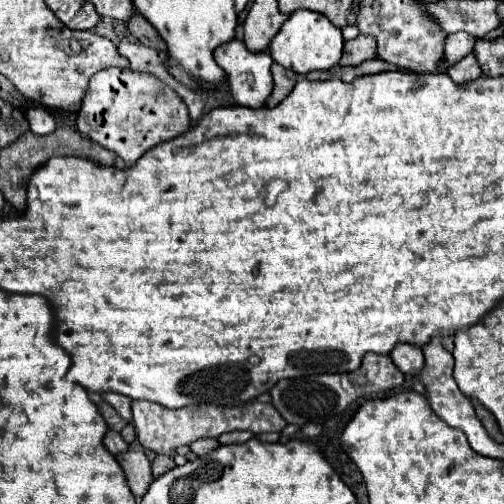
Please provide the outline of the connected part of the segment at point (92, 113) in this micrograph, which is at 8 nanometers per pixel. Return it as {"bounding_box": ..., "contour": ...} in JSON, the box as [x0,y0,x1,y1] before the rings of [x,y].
{"bounding_box":[76,68,190,166],"contour":[[[106,68],[90,78],[90,88],[76,116],[76,128],[90,140],[120,156],[126,166],[132,166],[152,146],[186,132],[190,128],[190,116],[180,96],[156,80],[156,76]]]}

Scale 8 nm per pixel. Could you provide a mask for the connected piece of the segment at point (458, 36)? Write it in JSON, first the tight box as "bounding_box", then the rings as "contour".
{"bounding_box":[436,32,476,72],"contour":[[[466,32],[450,34],[450,36],[446,38],[446,44],[444,44],[444,60],[440,62],[440,68],[436,68],[436,72],[444,72],[444,70],[450,68],[452,64],[460,62],[466,54],[472,52],[474,42],[476,42],[476,38],[470,36],[470,34],[466,34]]]}

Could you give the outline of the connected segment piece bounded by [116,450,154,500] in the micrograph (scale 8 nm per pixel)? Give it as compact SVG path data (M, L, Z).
M128 450L120 456L116 456L120 468L124 470L124 476L128 480L128 486L132 490L132 494L136 496L136 500L140 500L146 490L148 484L154 480L152 470L150 470L150 460L146 458L146 454L142 450Z

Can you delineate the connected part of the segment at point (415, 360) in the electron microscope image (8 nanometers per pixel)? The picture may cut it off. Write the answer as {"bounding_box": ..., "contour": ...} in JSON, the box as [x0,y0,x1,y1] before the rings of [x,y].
{"bounding_box":[390,344,424,374],"contour":[[[396,344],[396,348],[390,352],[392,362],[404,372],[404,374],[418,374],[424,366],[424,356],[420,348],[412,348],[412,344]]]}

